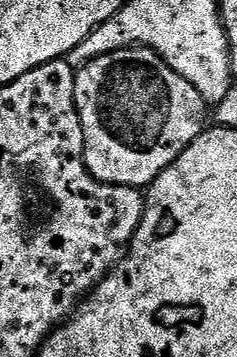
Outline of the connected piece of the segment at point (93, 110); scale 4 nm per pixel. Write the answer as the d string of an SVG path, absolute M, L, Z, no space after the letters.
M120 48L111 54L103 54L83 67L76 69L75 106L83 126L85 139L85 165L101 184L118 184L132 188L148 189L195 138L206 131L205 100L158 53L149 48Z

